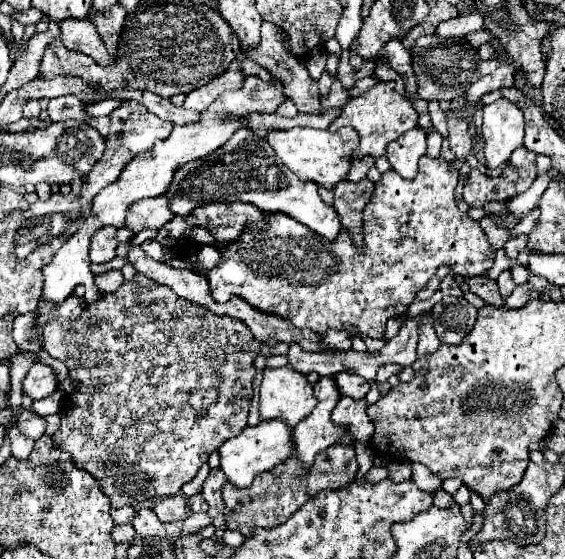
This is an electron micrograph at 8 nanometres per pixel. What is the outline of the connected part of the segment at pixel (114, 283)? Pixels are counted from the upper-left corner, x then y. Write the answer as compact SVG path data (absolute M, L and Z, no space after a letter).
M109 270L101 276L97 276L97 286L101 292L115 292L115 288L119 288L119 284L123 284L123 274L119 270Z

